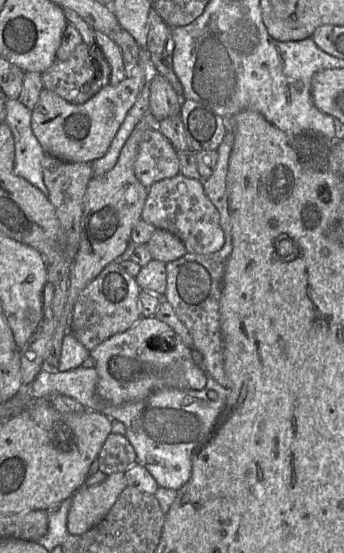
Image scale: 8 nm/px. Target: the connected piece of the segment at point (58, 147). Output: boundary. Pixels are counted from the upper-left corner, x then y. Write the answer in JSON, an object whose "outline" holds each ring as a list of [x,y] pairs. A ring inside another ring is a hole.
{"outline":[[[141,48],[138,63],[130,76],[117,85],[108,84],[102,87],[83,104],[69,103],[44,87],[31,115],[32,131],[44,152],[58,159],[76,163],[91,163],[103,157],[140,95],[153,66],[148,49]]]}

